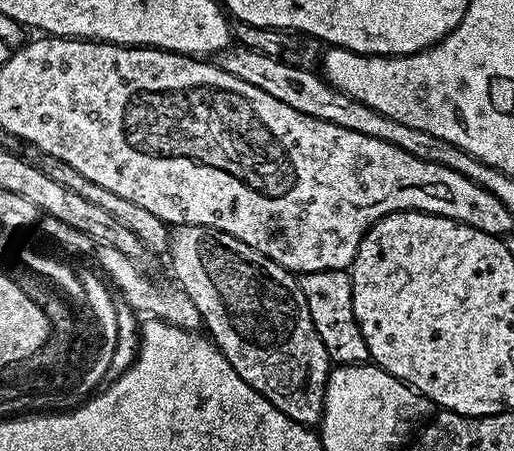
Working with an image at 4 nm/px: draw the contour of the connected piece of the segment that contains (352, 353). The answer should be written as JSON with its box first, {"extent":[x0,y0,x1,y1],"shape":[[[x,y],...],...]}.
{"extent":[298,269,369,365],"shape":[[[342,269],[314,271],[299,274],[298,280],[302,287],[302,295],[306,295],[306,307],[310,307],[310,319],[314,319],[318,339],[322,339],[322,347],[326,347],[328,352],[329,362],[336,365],[365,364],[369,360],[368,348],[366,339],[362,339],[358,319],[354,315],[351,272]]]}

